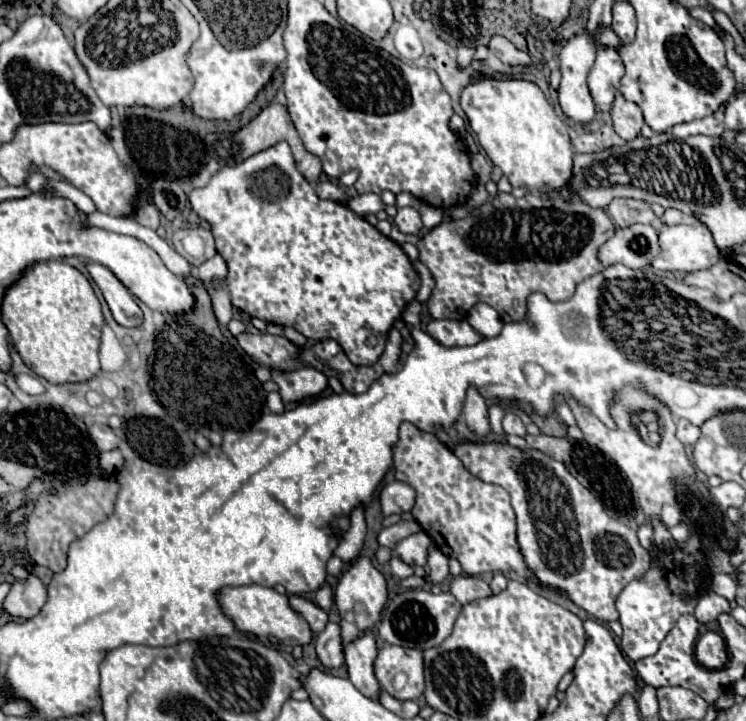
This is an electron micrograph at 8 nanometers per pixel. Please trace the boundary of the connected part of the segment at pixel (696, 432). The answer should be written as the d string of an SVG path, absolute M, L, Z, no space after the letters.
M678 420L676 422L676 436L682 444L686 446L694 446L696 440L700 438L700 428L688 424L688 420Z

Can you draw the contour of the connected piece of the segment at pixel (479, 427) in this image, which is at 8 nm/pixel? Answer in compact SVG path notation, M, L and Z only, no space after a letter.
M470 388L466 394L464 420L466 420L466 426L478 436L486 436L490 432L488 406L486 406L486 400L476 392L476 388Z

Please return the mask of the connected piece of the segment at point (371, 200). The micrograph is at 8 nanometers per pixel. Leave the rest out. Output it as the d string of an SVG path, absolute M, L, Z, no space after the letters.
M368 192L368 194L360 194L360 196L352 198L352 200L348 202L348 208L350 208L350 210L354 210L358 216L366 218L368 214L376 214L376 212L384 210L386 206L384 206L384 202L380 200L380 196L378 196L378 194Z

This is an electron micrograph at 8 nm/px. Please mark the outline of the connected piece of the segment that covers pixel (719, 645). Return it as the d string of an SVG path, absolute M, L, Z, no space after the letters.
M706 630L704 634L700 634L700 638L694 646L694 656L696 656L698 664L708 670L722 668L728 660L728 652L726 652L722 634L716 630Z

